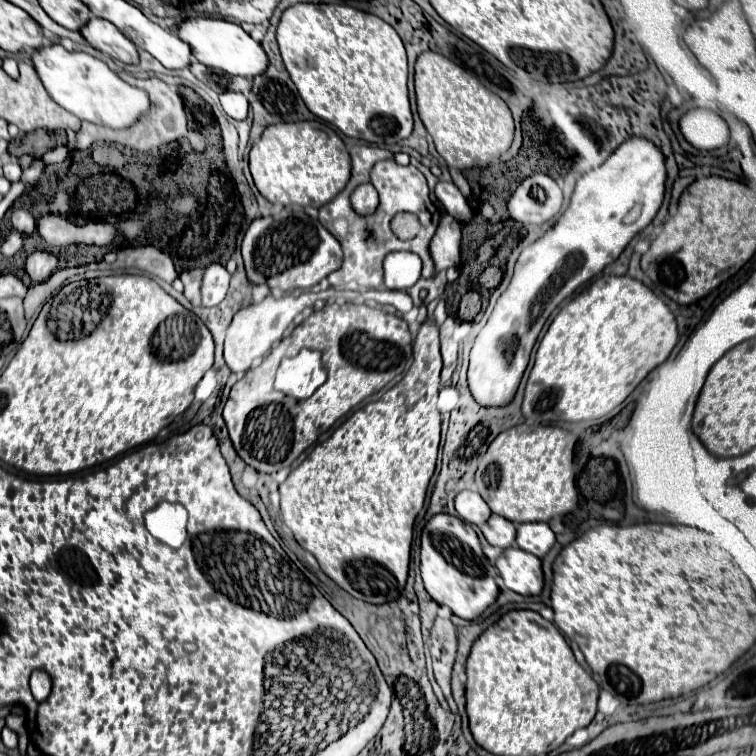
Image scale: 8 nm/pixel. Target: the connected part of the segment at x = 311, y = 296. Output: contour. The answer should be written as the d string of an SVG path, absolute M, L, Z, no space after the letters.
M302 292L300 296L292 296L292 294L286 294L282 298L274 298L272 294L266 296L260 304L252 304L248 308L242 308L230 328L228 328L228 334L226 334L226 342L224 342L224 358L226 358L226 364L232 372L248 372L252 362L258 360L258 358L264 358L266 352L272 348L274 342L282 340L286 328L292 324L294 316L300 314L304 308L312 308L316 300L322 300L326 298L326 292Z

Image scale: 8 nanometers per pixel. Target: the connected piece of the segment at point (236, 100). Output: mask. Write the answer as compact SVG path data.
M224 92L220 94L220 104L224 112L234 120L244 120L248 116L248 100L244 98L244 94Z

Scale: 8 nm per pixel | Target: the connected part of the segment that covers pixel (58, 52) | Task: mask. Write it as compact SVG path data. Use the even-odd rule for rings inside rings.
M46 46L34 52L32 62L52 100L80 120L124 130L136 124L150 110L150 98L144 90L130 86L102 60L86 52L68 52L62 46Z

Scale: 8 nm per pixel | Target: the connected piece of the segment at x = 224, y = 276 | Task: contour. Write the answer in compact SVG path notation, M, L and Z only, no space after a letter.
M210 264L202 284L202 306L216 306L224 300L230 286L230 272L222 264Z

